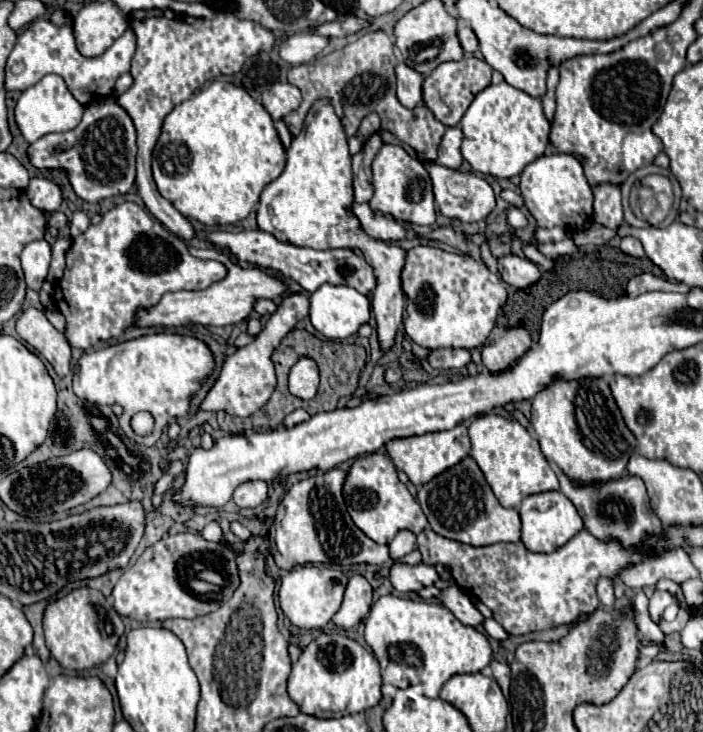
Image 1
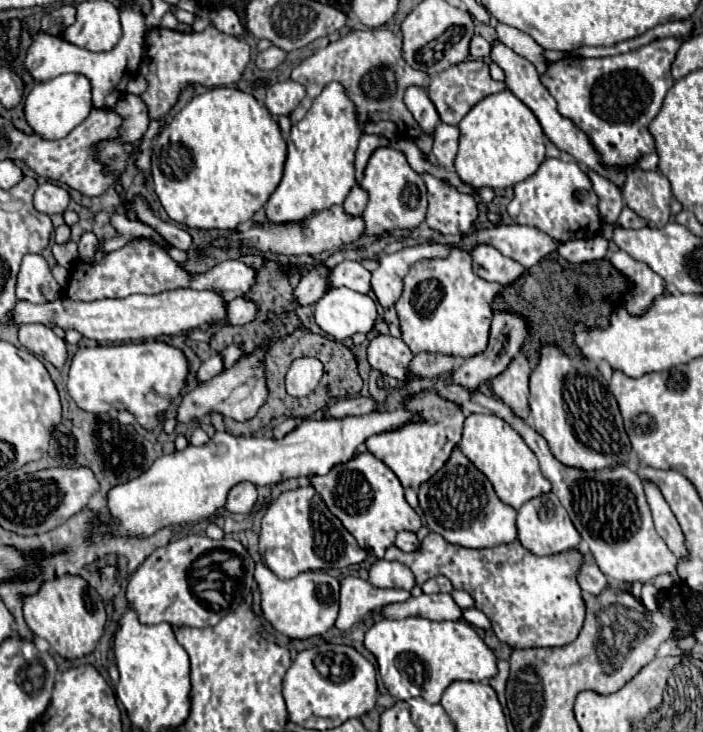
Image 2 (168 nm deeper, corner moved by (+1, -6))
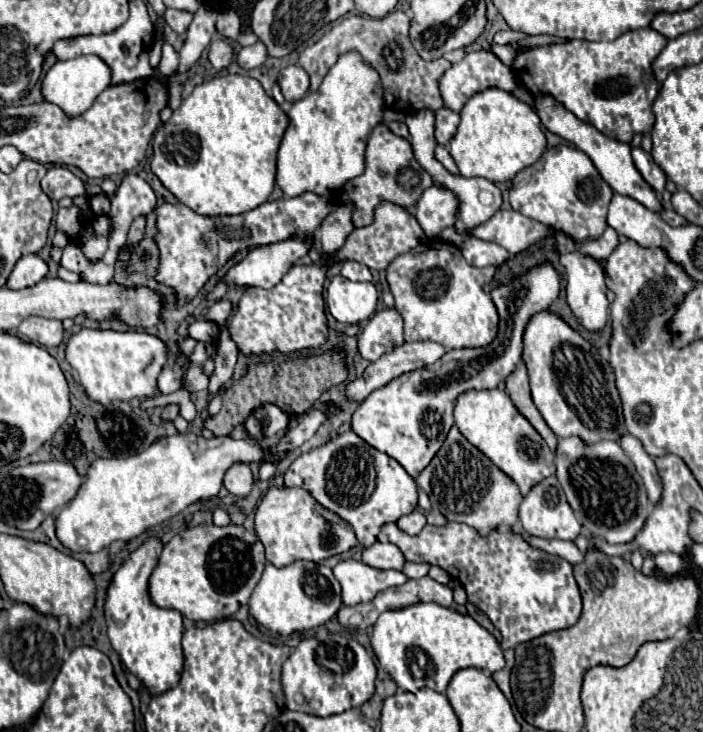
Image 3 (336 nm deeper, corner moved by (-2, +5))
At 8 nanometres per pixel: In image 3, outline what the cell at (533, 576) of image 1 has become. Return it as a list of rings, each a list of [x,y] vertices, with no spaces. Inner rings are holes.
[[[388,523],[382,527],[378,541],[394,543],[406,561],[424,561],[442,567],[466,589],[468,601],[500,629],[502,649],[512,649],[544,633],[572,627],[582,613],[582,599],[572,565],[562,557],[550,557],[544,551],[532,549],[520,535],[506,527],[480,535],[464,523],[448,523],[446,527],[426,525],[418,535],[410,537],[396,523]]]

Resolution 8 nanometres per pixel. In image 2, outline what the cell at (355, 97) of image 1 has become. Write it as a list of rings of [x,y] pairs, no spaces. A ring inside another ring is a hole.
[[[375,28],[375,30],[353,30],[347,36],[339,38],[337,42],[331,42],[329,46],[317,50],[313,56],[303,60],[293,72],[291,80],[305,86],[307,96],[301,100],[301,104],[291,112],[291,124],[297,124],[305,112],[307,112],[307,100],[313,100],[321,94],[325,84],[339,82],[343,84],[349,100],[355,104],[357,122],[365,124],[371,118],[387,118],[395,124],[401,124],[397,128],[407,128],[407,138],[413,140],[423,154],[431,152],[433,136],[423,132],[421,126],[415,122],[411,112],[403,104],[403,92],[409,84],[421,86],[427,74],[413,70],[401,56],[401,38],[397,38],[387,28]]]

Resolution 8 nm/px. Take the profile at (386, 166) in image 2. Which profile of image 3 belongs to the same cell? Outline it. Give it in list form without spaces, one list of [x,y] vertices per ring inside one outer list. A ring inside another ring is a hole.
[[[384,123],[376,125],[370,133],[366,147],[366,171],[356,179],[348,181],[336,195],[340,203],[352,203],[352,223],[354,227],[364,227],[372,223],[374,207],[380,201],[392,201],[402,207],[414,207],[420,195],[432,187],[432,177],[416,161],[410,143],[404,137],[394,135]]]

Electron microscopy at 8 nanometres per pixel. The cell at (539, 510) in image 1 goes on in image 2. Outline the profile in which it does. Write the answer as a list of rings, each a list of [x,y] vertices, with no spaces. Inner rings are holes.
[[[553,492],[537,496],[519,508],[517,530],[519,530],[519,542],[535,556],[549,556],[549,554],[559,554],[559,552],[577,548],[581,540],[579,532],[569,520],[569,514],[565,512],[565,508],[561,508],[561,502],[557,500],[557,496],[553,496]]]

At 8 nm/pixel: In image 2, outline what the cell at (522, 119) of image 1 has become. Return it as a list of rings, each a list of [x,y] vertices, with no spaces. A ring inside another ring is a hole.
[[[509,90],[477,102],[459,122],[461,138],[455,158],[459,178],[475,188],[509,188],[531,176],[545,160],[545,134],[535,114]]]

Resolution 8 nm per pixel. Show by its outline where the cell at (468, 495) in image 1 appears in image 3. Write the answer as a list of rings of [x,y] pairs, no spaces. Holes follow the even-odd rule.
[[[458,427],[450,429],[444,445],[430,465],[416,477],[416,483],[428,493],[432,505],[448,521],[472,525],[478,533],[488,533],[500,525],[514,527],[518,523],[518,507],[522,503],[518,485],[480,449],[468,443]]]

